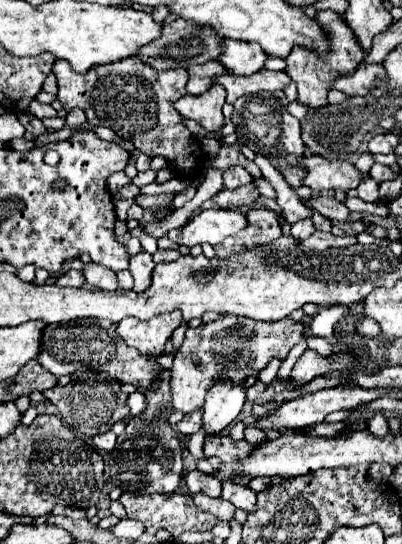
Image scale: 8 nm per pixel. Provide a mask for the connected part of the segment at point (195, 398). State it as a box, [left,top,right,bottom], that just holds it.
[171,314,305,412]

